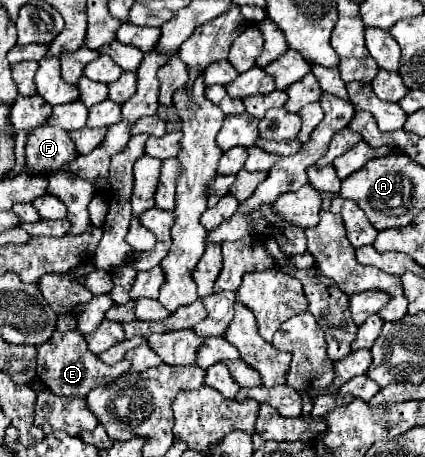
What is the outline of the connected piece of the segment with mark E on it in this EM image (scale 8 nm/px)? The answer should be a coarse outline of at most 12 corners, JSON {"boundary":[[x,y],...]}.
{"boundary":[[78,330],[36,346],[36,376],[58,396],[86,398],[130,370],[100,362]]}

